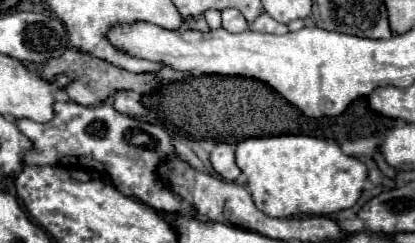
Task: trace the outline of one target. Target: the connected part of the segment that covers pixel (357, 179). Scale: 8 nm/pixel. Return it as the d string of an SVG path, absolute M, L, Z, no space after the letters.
M307 135L245 139L237 145L237 165L247 175L253 203L271 217L331 215L357 203L367 167L341 151L337 143Z

